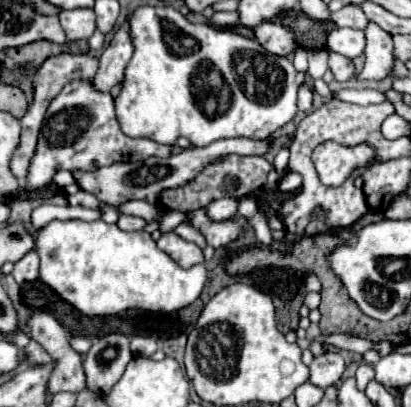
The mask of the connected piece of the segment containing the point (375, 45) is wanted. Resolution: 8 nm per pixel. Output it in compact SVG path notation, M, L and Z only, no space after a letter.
M369 22L365 28L365 68L359 78L381 80L391 74L393 66L393 42L391 36L375 22Z

